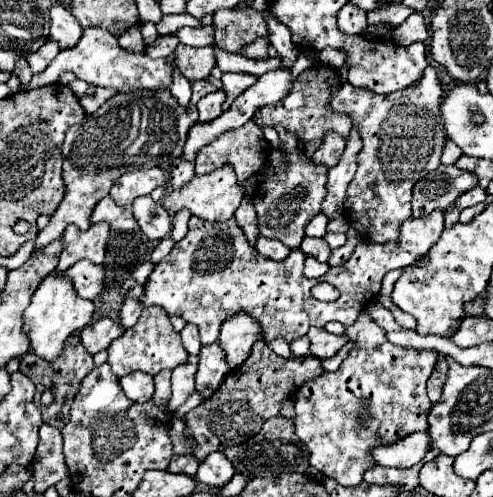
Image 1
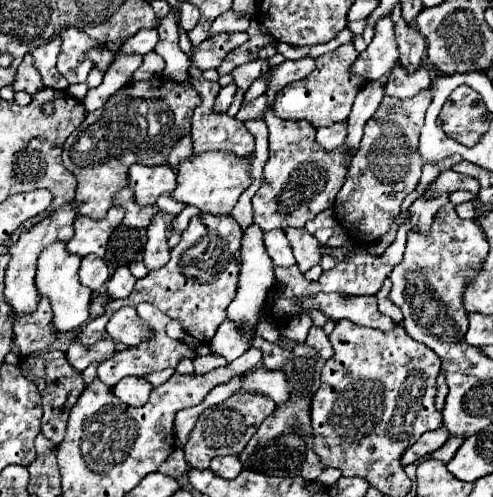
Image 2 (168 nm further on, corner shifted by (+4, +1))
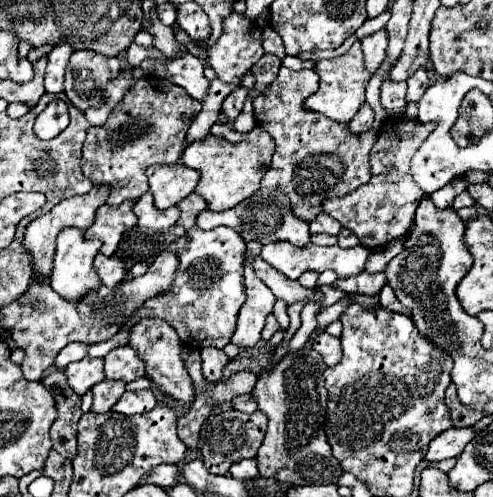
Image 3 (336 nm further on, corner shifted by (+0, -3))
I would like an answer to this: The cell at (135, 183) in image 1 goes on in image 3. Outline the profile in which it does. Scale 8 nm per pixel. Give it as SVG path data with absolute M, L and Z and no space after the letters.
M154 164L146 170L150 180L150 192L160 210L176 206L180 200L190 196L200 182L198 170L184 164Z

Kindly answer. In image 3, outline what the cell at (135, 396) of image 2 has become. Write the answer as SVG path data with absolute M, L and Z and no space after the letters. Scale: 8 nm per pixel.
M142 390L142 392L124 392L112 410L124 416L136 416L136 414L150 412L154 406L156 406L154 392Z

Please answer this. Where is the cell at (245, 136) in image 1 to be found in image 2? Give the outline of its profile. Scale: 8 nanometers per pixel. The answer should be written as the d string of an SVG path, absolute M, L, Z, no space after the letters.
M190 78L192 86L198 90L198 94L202 96L202 104L194 110L194 118L192 118L192 130L190 130L190 138L192 138L192 146L194 146L194 154L202 154L202 152L212 152L212 150L226 150L226 152L232 152L236 154L238 158L246 158L254 152L254 136L248 132L248 128L236 120L236 118L230 118L226 114L216 114L212 110L212 104L214 104L214 96L216 92L220 90L218 82L208 82L204 78L196 80L196 78Z

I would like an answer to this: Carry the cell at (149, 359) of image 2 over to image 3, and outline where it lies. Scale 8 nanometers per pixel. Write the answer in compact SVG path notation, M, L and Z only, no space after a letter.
M106 380L100 382L98 386L94 386L94 390L92 390L92 396L94 396L92 410L96 414L104 414L104 412L112 410L112 406L124 394L124 388L126 388L124 382L106 382Z

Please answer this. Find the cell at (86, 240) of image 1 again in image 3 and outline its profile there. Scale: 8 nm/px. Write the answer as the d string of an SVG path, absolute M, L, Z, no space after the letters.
M126 200L122 202L122 206L110 206L110 204L104 204L98 208L96 212L96 222L86 230L86 238L98 238L104 242L102 246L102 254L114 254L122 234L136 226L138 218L136 214L132 212L136 200Z

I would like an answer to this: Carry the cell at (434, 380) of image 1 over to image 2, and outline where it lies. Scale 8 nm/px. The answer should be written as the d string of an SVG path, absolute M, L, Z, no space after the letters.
M440 372L438 378L436 378L436 388L438 388L438 394L436 394L436 408L442 410L444 398L446 398L446 394L448 394L448 386L446 386L446 382L444 382L444 374L442 374L442 372Z

